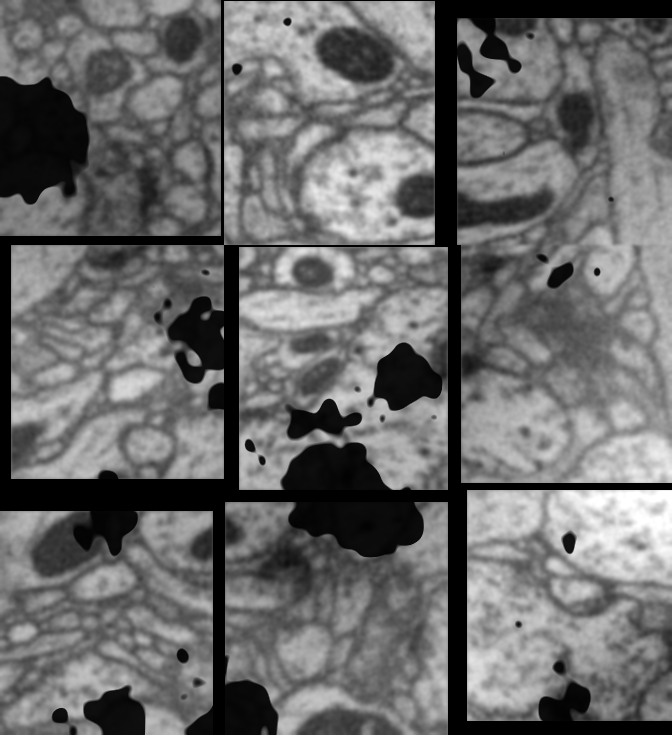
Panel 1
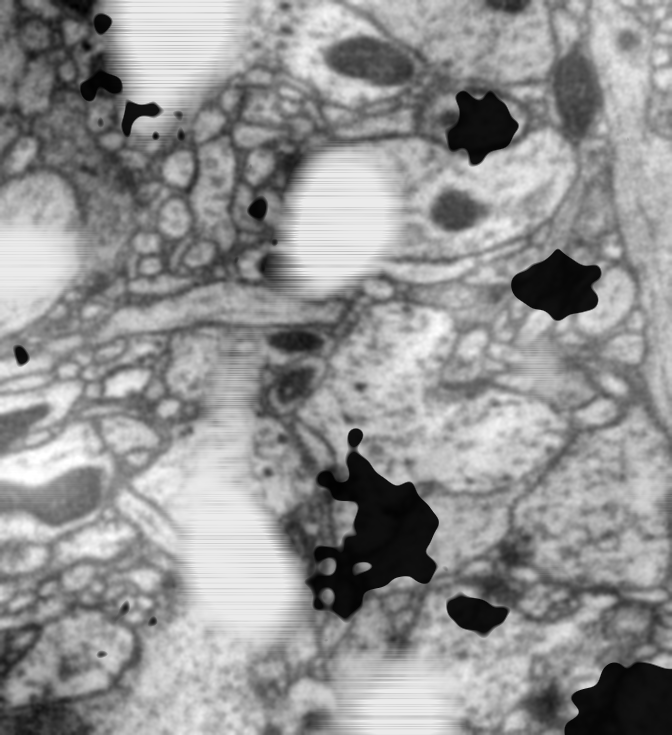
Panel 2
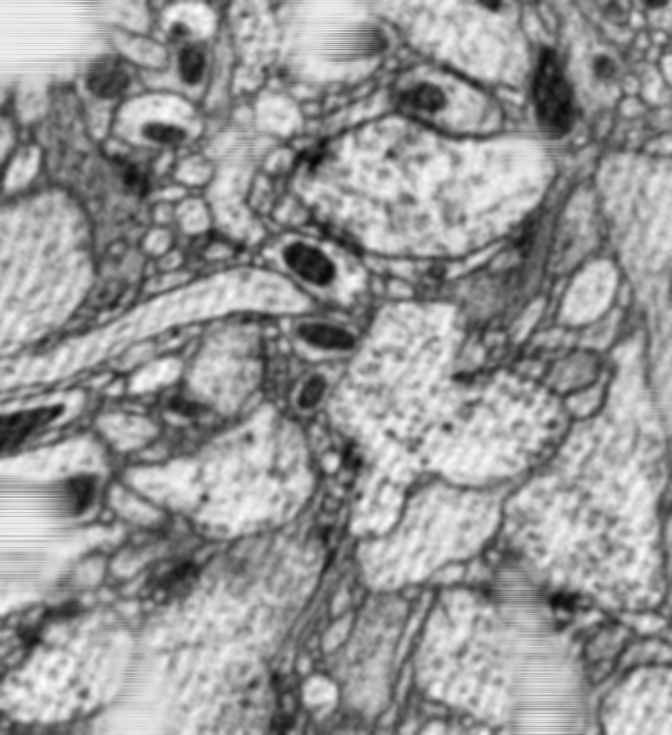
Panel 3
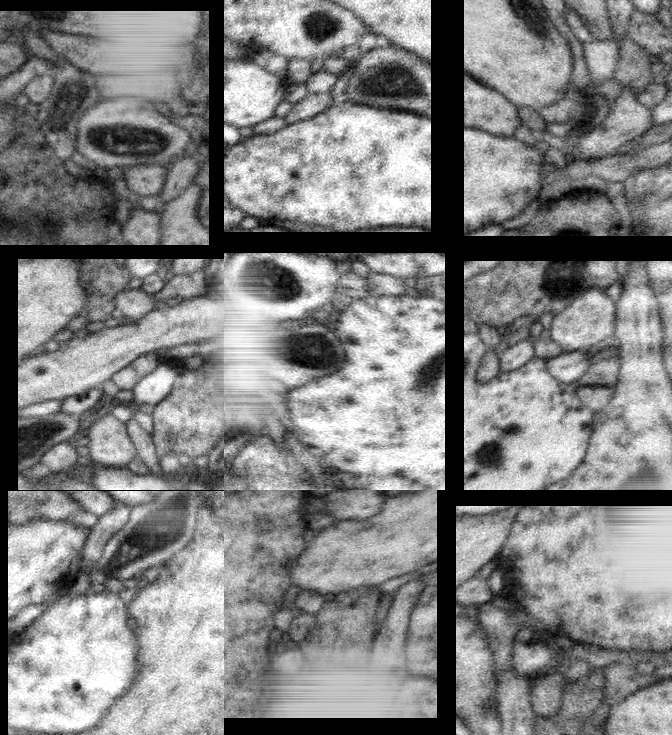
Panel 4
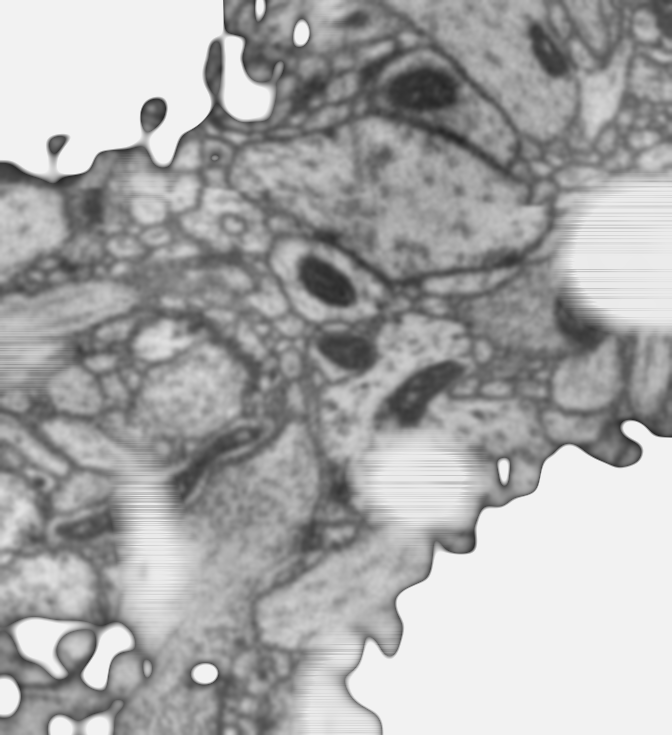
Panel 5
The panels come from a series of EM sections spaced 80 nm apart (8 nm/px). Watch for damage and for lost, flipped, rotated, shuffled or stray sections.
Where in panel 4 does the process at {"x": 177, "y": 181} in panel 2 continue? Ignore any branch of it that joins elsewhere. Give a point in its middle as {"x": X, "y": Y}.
{"x": 145, "y": 180}

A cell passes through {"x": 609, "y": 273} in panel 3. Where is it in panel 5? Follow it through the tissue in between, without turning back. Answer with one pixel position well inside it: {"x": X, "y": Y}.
{"x": 598, "y": 379}

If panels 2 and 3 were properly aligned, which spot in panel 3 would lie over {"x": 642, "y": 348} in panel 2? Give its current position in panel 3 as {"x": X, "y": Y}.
{"x": 634, "y": 326}

